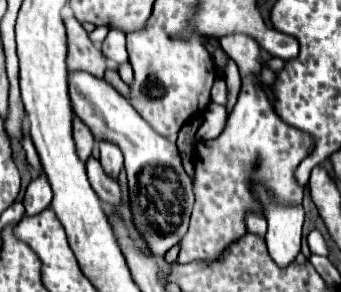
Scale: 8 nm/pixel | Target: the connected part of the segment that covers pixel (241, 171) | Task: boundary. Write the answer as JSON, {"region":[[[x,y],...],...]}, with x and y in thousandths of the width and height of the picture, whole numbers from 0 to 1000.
{"region":[[[666,116],[648,137],[648,164],[689,205],[707,247],[707,315],[689,370],[672,390],[660,445],[607,486],[578,493],[572,555],[572,712],[560,733],[554,795],[531,822],[531,863],[519,897],[548,904],[566,890],[630,890],[677,829],[701,822],[718,781],[718,726],[765,726],[748,671],[730,651],[742,610],[789,637],[812,685],[883,699],[889,637],[859,610],[859,575],[912,521],[918,479],[871,438],[836,425],[812,397],[801,349],[789,342],[765,288],[765,158],[730,116]]]}

